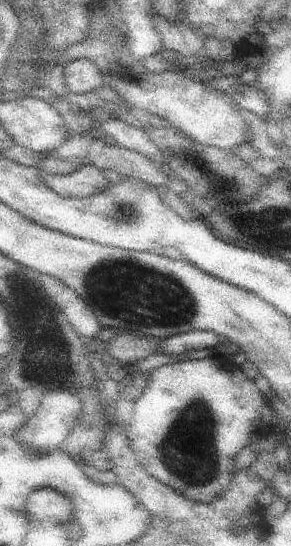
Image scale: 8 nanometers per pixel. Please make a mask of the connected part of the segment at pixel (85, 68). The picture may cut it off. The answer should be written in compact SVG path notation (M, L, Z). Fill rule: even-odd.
M76 58L67 62L59 72L64 76L69 93L82 95L104 85L102 72L88 58Z

